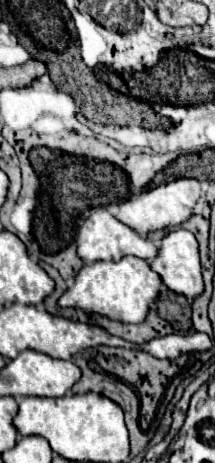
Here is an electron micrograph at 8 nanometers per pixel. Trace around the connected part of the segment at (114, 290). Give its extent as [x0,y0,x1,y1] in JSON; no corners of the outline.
[58,256,162,324]

